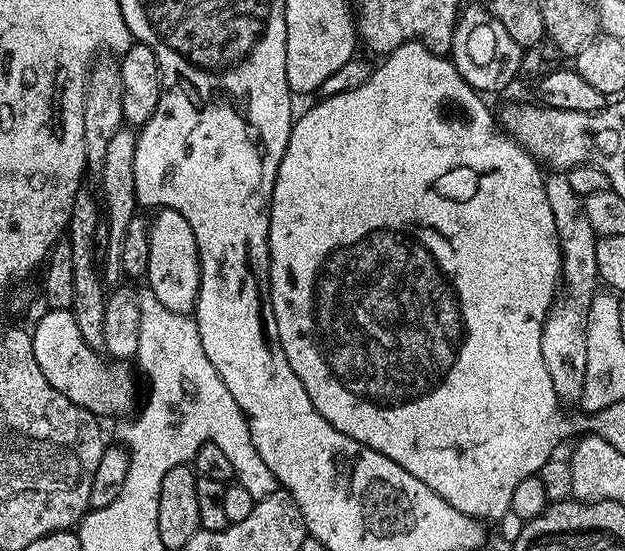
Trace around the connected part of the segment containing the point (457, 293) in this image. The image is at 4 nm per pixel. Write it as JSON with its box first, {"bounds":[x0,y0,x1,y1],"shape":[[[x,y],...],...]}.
{"bounds":[269,40,568,522],"shape":[[[412,40],[395,51],[388,53],[380,65],[374,67],[371,78],[359,86],[359,90],[347,90],[347,94],[335,94],[318,99],[314,108],[309,108],[305,113],[296,117],[291,138],[287,142],[287,150],[281,158],[279,174],[275,178],[273,187],[273,204],[269,208],[269,297],[275,314],[275,326],[279,330],[279,342],[283,346],[283,354],[287,354],[287,362],[295,374],[299,374],[299,382],[303,382],[303,390],[307,390],[307,398],[343,434],[355,438],[363,446],[391,458],[391,462],[399,462],[407,474],[415,474],[423,486],[431,486],[443,502],[450,504],[455,510],[463,514],[473,516],[482,522],[489,520],[501,520],[510,515],[511,494],[515,494],[515,486],[523,482],[523,478],[535,476],[540,473],[544,464],[554,459],[553,452],[562,447],[559,434],[567,431],[568,422],[565,416],[559,415],[562,402],[555,394],[555,386],[551,384],[551,374],[547,374],[547,366],[543,366],[543,346],[541,335],[549,308],[553,305],[553,298],[557,295],[559,281],[561,279],[561,251],[559,250],[559,238],[555,230],[555,218],[551,215],[551,205],[547,203],[547,190],[545,189],[545,176],[542,165],[538,164],[520,144],[513,141],[512,136],[499,130],[495,123],[495,112],[492,112],[484,104],[482,93],[476,92],[459,74],[459,70],[453,65],[452,59],[446,58],[440,52],[432,52],[426,44],[419,40]]]}

